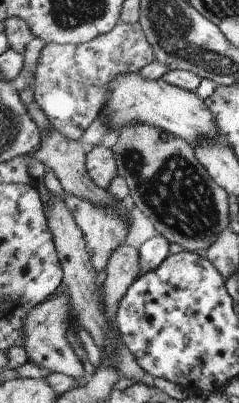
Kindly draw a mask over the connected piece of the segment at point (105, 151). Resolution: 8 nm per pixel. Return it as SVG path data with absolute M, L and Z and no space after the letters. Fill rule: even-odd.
M104 145L94 146L88 152L85 160L87 176L100 186L100 189L107 190L112 180L117 177L117 164L111 148Z

